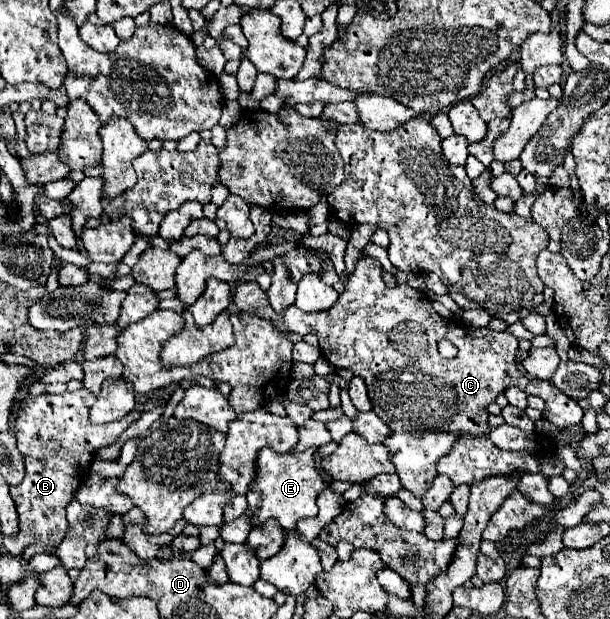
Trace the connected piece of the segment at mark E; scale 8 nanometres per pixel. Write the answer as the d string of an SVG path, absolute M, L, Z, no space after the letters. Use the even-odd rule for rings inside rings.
M263 448L257 456L257 478L247 494L249 508L247 514L253 514L253 526L261 526L269 518L277 518L277 522L291 530L297 526L301 518L317 516L317 494L325 488L321 474L315 468L315 448L309 448L299 454L277 454L273 448Z

